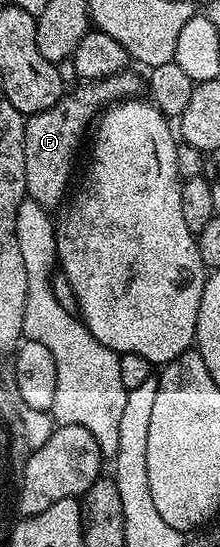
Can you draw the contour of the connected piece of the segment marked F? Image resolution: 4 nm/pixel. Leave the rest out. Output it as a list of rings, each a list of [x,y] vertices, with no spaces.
[[[126,70],[81,87],[85,88],[77,88],[74,92],[72,89],[61,97],[58,104],[51,106],[51,110],[43,110],[28,117],[25,122],[25,190],[28,199],[39,202],[39,206],[50,210],[60,209],[70,191],[69,175],[73,172],[73,163],[77,160],[77,151],[81,148],[85,127],[89,123],[90,127],[106,106],[118,100],[136,97],[140,88],[142,91],[143,80],[142,77],[140,80],[133,70]]]

